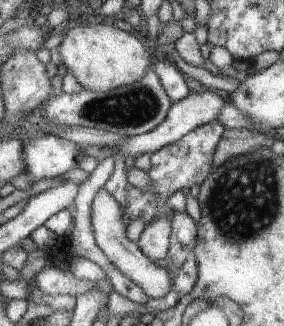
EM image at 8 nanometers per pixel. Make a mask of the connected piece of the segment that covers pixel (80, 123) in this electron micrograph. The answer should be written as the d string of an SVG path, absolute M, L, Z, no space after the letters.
M153 69L134 84L114 90L102 92L82 89L79 93L61 93L58 98L48 99L42 110L46 110L46 116L60 124L60 128L95 128L130 137L149 133L160 126L173 104L158 73Z

